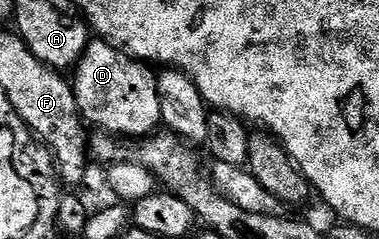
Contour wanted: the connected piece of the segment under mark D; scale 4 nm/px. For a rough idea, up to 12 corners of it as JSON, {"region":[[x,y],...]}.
{"region":[[91,38],[72,71],[87,124],[141,140],[163,126],[153,66]]}

